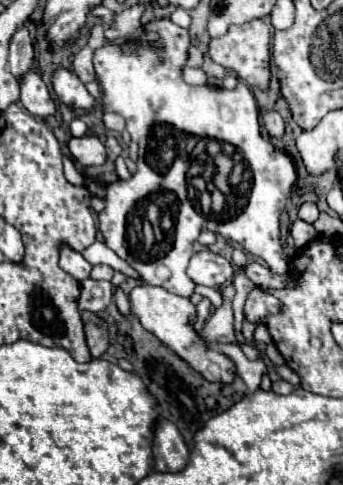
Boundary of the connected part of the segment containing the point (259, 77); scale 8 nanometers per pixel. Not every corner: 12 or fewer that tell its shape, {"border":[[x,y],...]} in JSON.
{"border":[[263,20],[211,40],[213,62],[263,92],[271,32]]}

